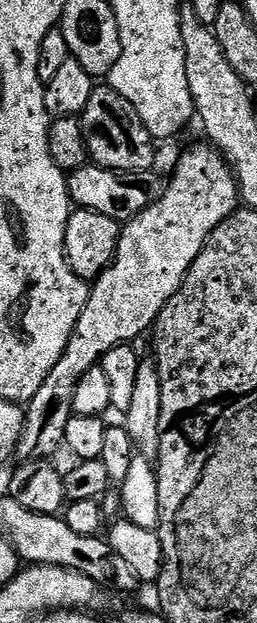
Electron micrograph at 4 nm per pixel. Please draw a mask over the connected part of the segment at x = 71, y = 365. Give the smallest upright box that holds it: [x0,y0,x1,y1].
[16,143,241,461]

